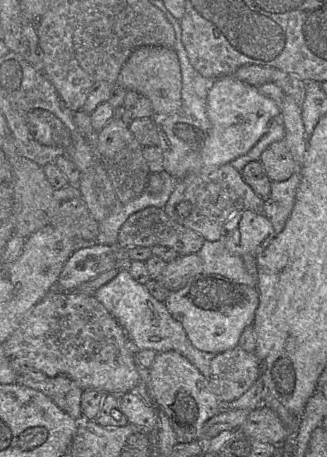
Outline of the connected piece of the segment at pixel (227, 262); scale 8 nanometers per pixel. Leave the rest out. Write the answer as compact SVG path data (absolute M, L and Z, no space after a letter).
M220 239L213 242L205 240L202 248L197 252L197 255L203 261L202 274L218 274L240 284L248 285L251 287L257 286L257 278L247 272L242 257L230 253Z

